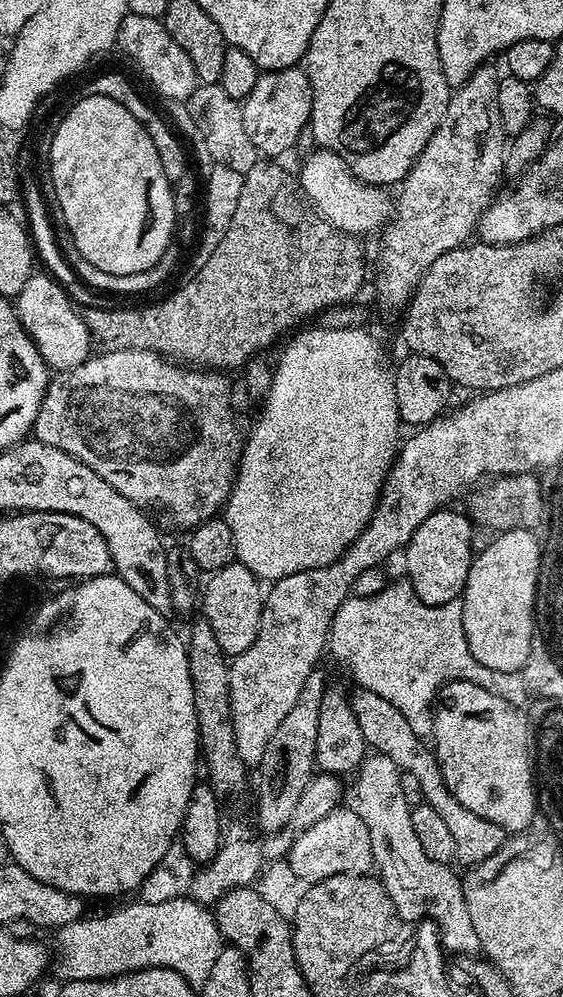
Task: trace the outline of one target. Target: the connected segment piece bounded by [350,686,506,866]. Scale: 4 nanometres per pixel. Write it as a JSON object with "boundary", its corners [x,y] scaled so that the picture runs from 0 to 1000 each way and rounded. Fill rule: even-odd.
{"boundary":[[[632,688],[622,694],[629,720],[636,720],[636,728],[643,732],[643,740],[655,751],[677,754],[700,768],[707,768],[712,774],[735,776],[742,783],[742,788],[750,788],[753,805],[764,808],[764,812],[774,813],[785,819],[785,825],[799,831],[799,838],[806,841],[808,866],[812,868],[837,869],[849,865],[863,865],[895,847],[899,836],[893,830],[877,824],[849,820],[842,812],[828,812],[813,800],[792,788],[792,780],[785,780],[782,765],[774,763],[773,753],[757,747],[755,739],[735,736],[735,731],[728,729],[728,724],[721,724],[721,719],[714,717],[714,712],[693,708],[664,692]]]}

